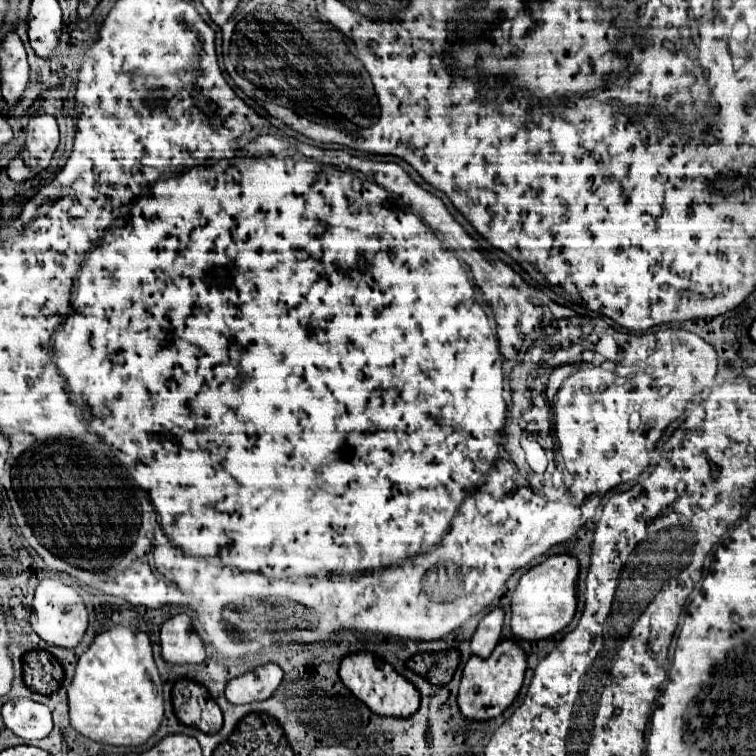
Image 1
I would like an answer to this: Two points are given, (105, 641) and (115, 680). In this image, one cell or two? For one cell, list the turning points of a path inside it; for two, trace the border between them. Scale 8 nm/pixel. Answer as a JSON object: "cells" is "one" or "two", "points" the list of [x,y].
{"cells":"one","points":[[115,662]]}

